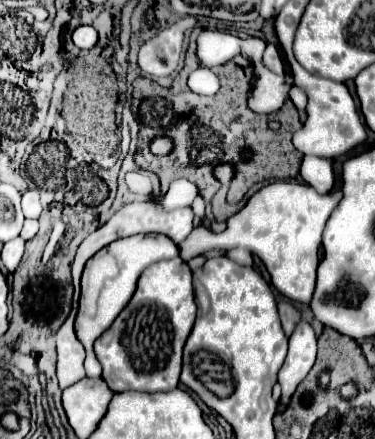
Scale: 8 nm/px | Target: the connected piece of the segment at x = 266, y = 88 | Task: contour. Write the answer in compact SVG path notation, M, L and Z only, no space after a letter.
M250 59L250 61L254 63L254 79L252 79L248 107L256 113L278 111L288 99L290 85L284 81L284 77L268 71L260 59Z

